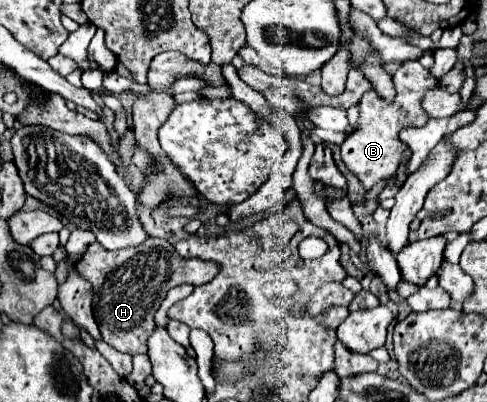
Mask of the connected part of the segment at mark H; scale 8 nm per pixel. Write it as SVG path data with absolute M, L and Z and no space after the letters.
M148 236L148 240L140 246L114 250L110 276L108 266L104 268L104 254L108 252L110 250L102 248L100 242L94 242L78 260L76 268L92 284L94 318L100 326L102 340L126 354L140 354L148 350L146 342L156 328L154 314L158 312L170 288L180 284L206 284L220 272L220 266L216 262L200 258L182 258L170 242L156 236Z

